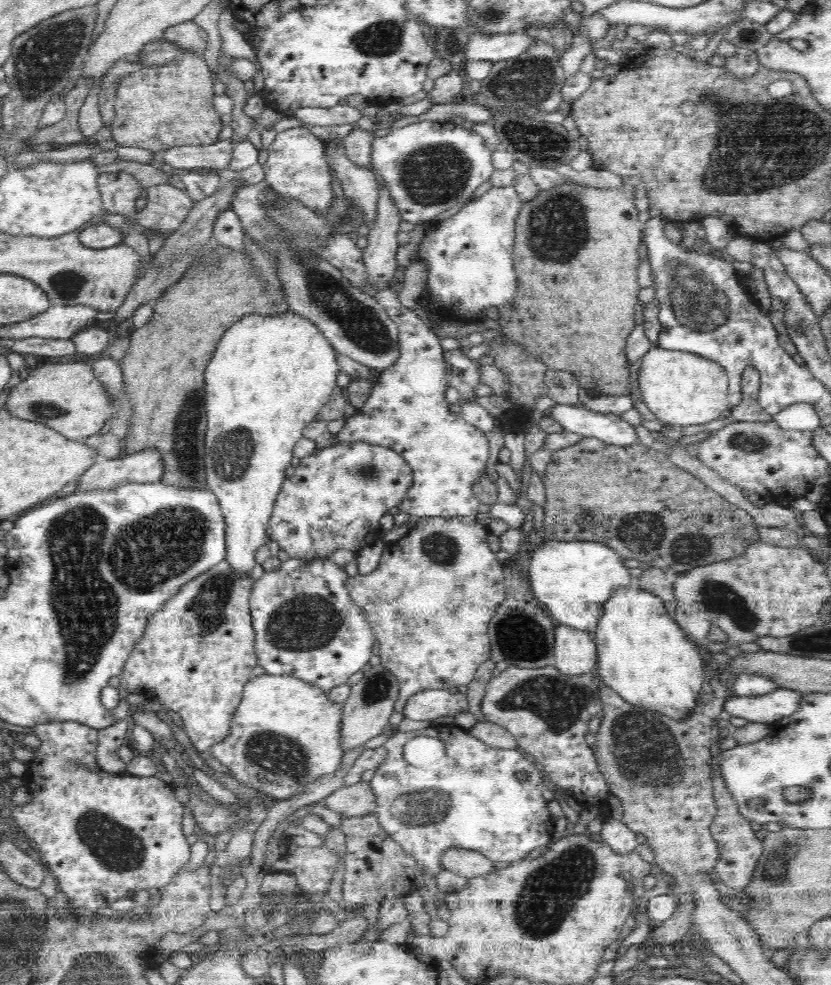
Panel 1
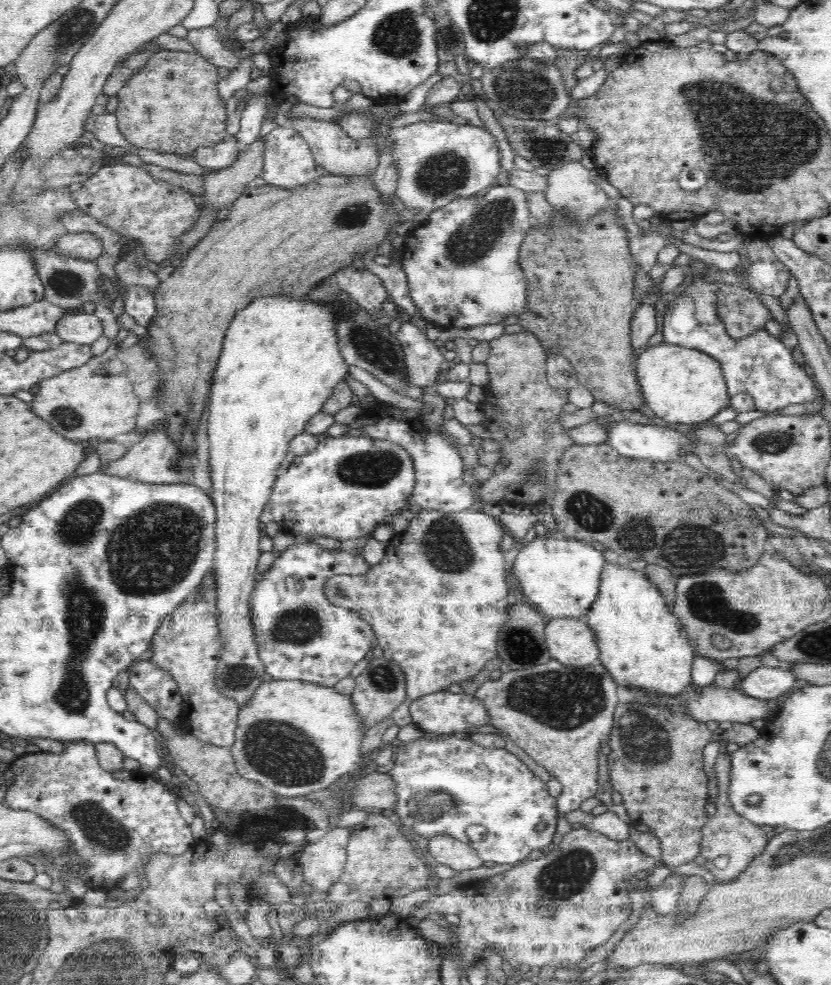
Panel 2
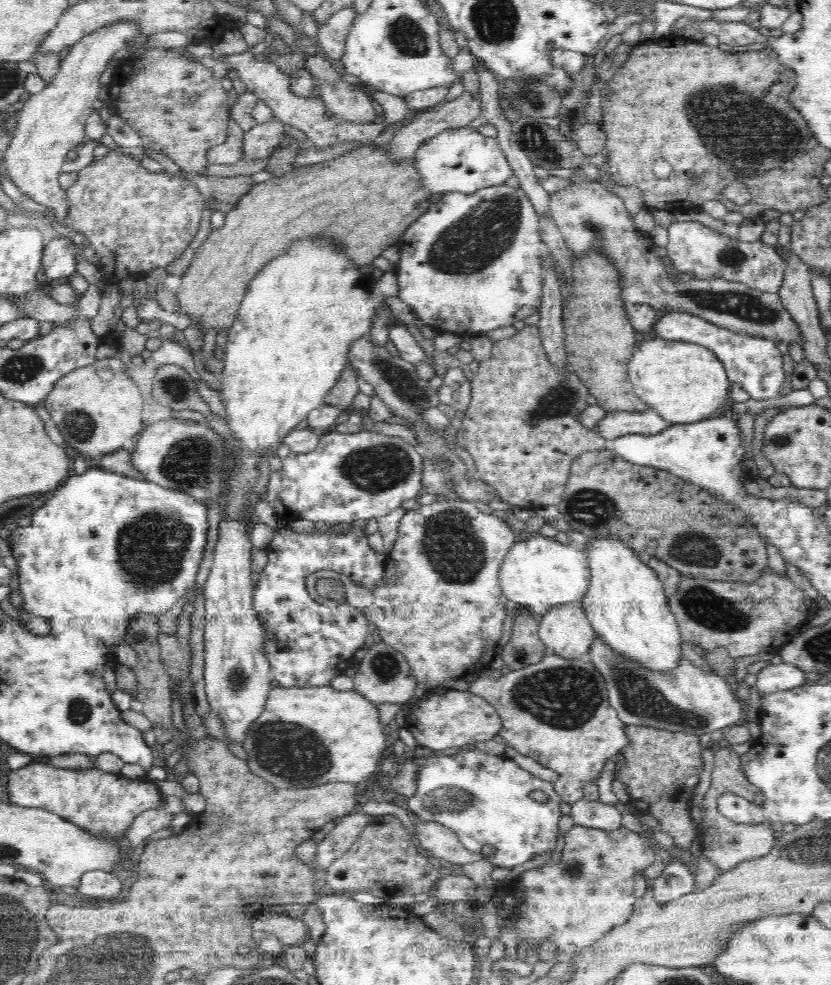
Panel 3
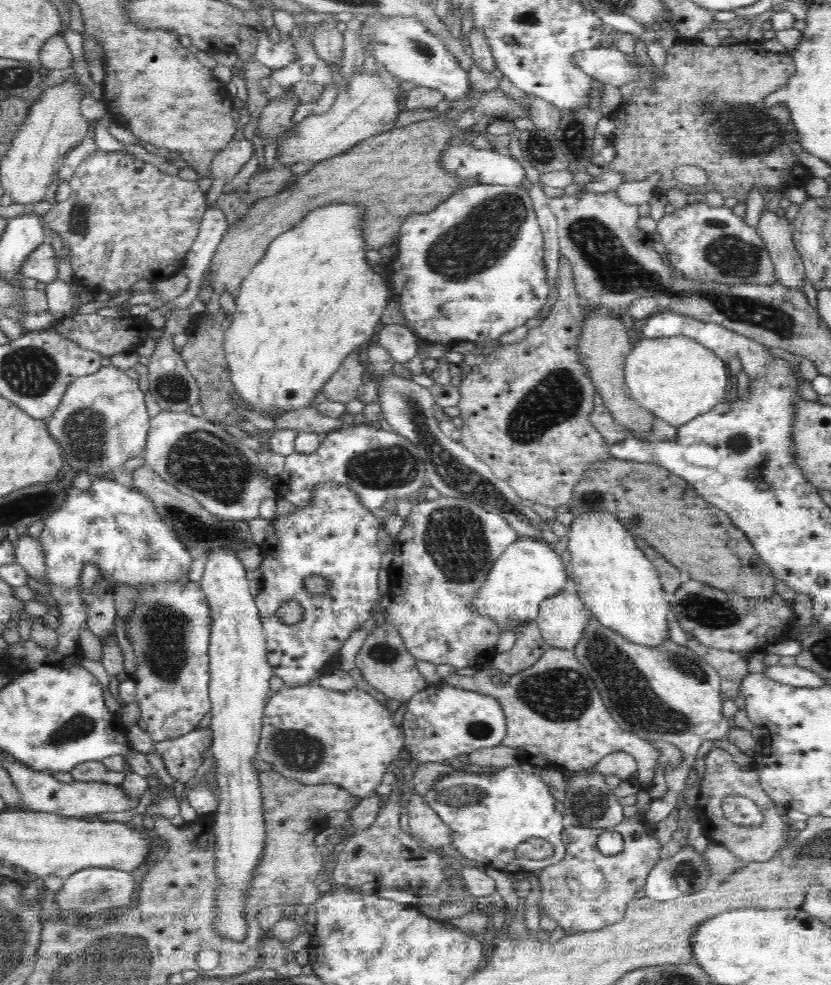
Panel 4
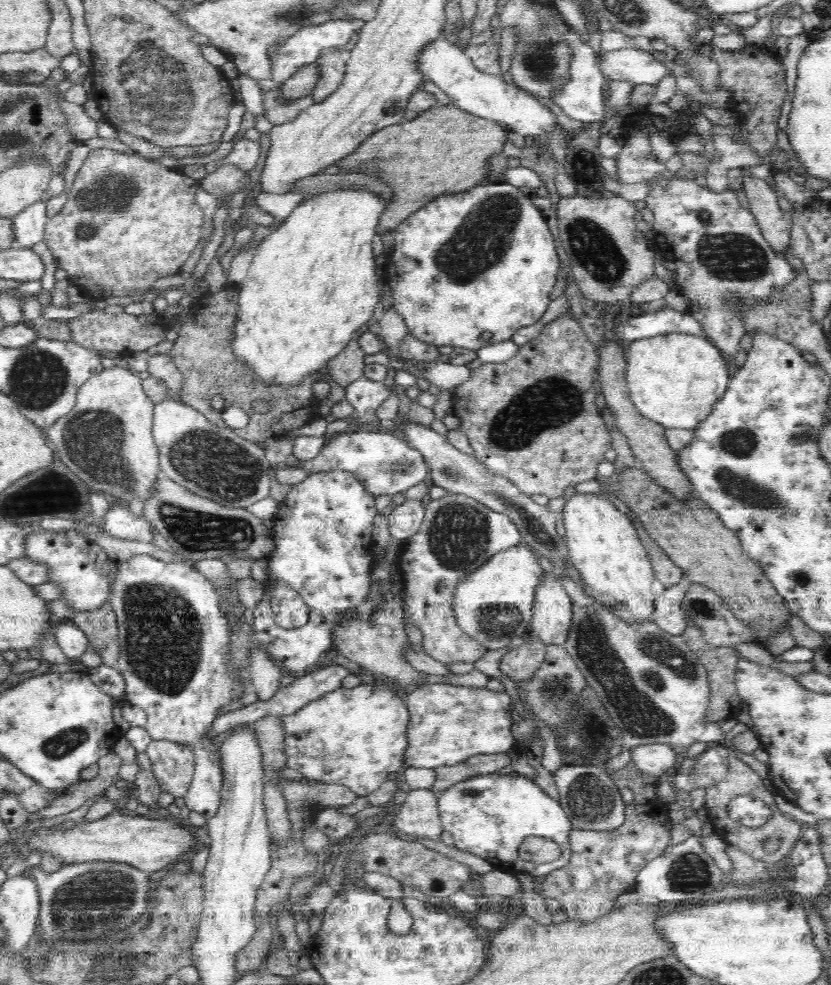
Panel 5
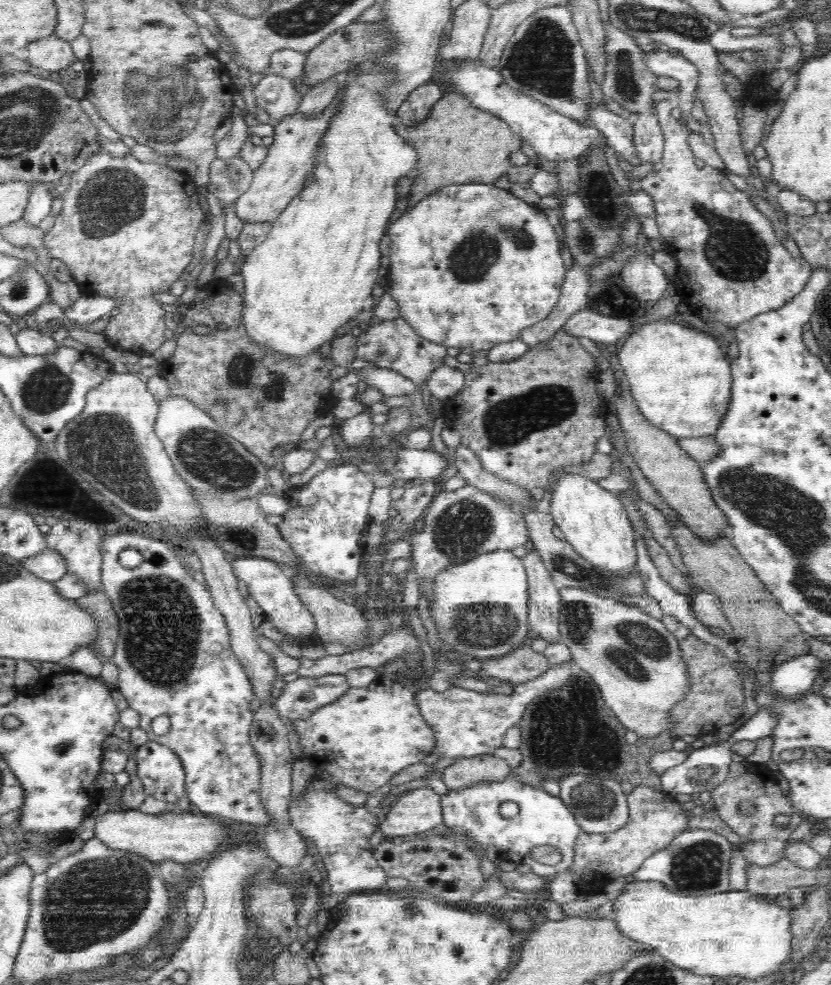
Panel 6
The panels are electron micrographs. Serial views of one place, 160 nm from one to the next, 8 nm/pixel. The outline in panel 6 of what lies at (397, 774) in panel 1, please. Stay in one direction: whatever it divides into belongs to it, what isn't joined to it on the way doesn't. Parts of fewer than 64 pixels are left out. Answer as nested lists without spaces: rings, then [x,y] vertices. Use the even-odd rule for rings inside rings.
[[[508,778],[502,782],[476,783],[457,791],[448,791],[445,795],[441,795],[440,804],[443,824],[447,828],[465,834],[470,840],[480,844],[483,848],[498,846],[503,860],[509,860],[517,864],[528,864],[534,874],[551,878],[572,866],[575,842],[582,830],[569,810],[568,805],[564,804],[564,801],[559,796],[550,795],[543,788],[532,788],[532,786],[526,786],[524,783]],[[502,802],[516,802],[519,806],[518,814],[514,818],[504,818],[500,814]],[[542,844],[556,846],[562,854],[561,861],[552,867],[534,861],[531,858],[530,851],[534,846],[542,846]]]

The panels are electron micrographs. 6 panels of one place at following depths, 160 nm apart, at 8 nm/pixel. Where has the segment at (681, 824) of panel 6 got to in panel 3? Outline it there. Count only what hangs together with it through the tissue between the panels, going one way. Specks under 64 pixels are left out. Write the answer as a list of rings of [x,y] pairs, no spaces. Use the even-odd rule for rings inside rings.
[[[574,825],[564,834],[565,845],[557,864],[547,864],[524,871],[509,885],[500,884],[499,895],[513,892],[515,910],[507,918],[497,918],[498,927],[512,927],[518,937],[518,943],[526,942],[526,947],[542,944],[549,940],[558,948],[560,959],[569,959],[594,945],[600,938],[609,934],[616,926],[623,926],[634,910],[637,900],[633,896],[634,876],[644,871],[654,862],[654,850],[651,843],[642,834],[625,827],[618,830],[602,830]]]

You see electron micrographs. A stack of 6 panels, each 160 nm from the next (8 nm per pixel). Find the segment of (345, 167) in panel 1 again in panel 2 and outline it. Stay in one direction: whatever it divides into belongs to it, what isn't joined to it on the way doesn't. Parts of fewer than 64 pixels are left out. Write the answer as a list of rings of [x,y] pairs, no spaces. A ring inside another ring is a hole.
[[[293,118],[287,124],[296,129],[298,134],[308,143],[314,160],[325,168],[329,174],[336,176],[368,176],[374,174],[379,162],[376,140],[373,137],[364,140],[352,140],[347,132],[336,122],[324,122],[310,118]]]

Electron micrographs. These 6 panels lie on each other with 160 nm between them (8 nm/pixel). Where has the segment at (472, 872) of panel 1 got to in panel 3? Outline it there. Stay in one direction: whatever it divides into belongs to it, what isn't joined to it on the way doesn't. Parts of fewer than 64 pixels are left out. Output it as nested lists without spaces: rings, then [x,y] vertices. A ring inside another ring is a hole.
[[[418,819],[413,823],[421,846],[432,855],[443,858],[454,866],[470,864],[483,858],[480,853],[468,851],[457,834],[439,822],[422,822]]]

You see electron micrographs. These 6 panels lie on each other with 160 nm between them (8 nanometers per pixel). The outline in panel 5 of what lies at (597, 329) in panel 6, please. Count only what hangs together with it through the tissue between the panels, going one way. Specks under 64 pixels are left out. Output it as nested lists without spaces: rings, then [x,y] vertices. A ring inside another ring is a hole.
[[[667,306],[666,310],[660,310],[660,312],[644,314],[638,312],[632,316],[636,316],[636,318],[630,318],[630,320],[624,318],[614,330],[614,336],[617,335],[625,342],[672,333],[692,334],[709,339],[704,327],[696,318],[692,317],[690,312],[678,312]]]

